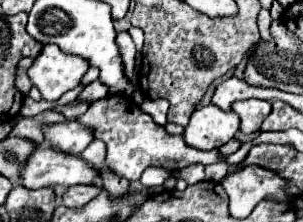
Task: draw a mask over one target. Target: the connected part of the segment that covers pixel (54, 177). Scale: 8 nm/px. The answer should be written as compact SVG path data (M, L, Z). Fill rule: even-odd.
M39 147L33 161L25 165L25 177L21 185L29 189L41 187L73 187L73 185L93 185L101 183L101 171L89 165L77 155L67 155L51 147Z

